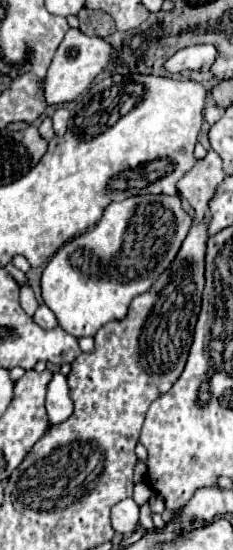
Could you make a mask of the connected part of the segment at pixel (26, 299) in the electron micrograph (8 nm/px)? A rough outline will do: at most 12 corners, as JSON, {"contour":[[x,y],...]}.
{"contour":[[20,285],[20,303],[28,317],[38,307],[32,289]]}

